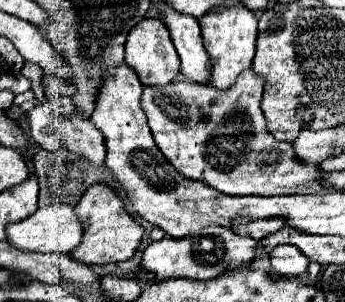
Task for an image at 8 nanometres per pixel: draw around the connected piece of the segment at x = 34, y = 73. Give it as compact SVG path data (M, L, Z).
M25 62L20 73L30 79L31 90L33 91L35 98L38 99L37 104L40 104L44 99L44 93L40 86L40 80L43 76L42 69L36 64Z

